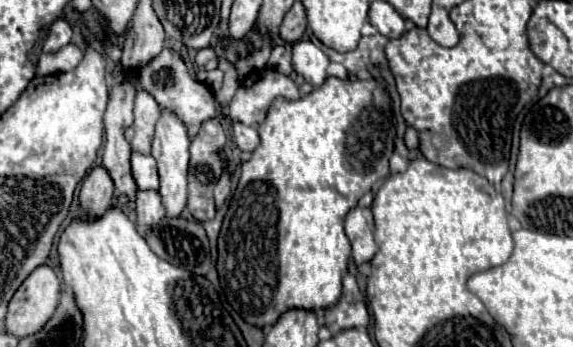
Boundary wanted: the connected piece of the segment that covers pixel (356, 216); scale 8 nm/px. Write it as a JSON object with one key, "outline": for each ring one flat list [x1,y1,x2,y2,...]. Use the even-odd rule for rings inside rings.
{"outline":[[357,206,347,214,345,234,351,240,355,264,369,262,375,256,377,244,373,240,373,214,369,208]]}

